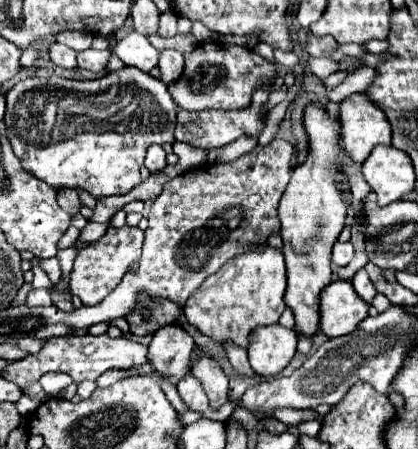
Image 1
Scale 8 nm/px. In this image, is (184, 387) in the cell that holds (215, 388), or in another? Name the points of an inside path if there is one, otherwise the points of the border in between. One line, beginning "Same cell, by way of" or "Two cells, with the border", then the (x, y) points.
Two cells, with the border (191, 374), (201, 383), (202, 389), (206, 392), (210, 407), (213, 410), (221, 409), (227, 400)

